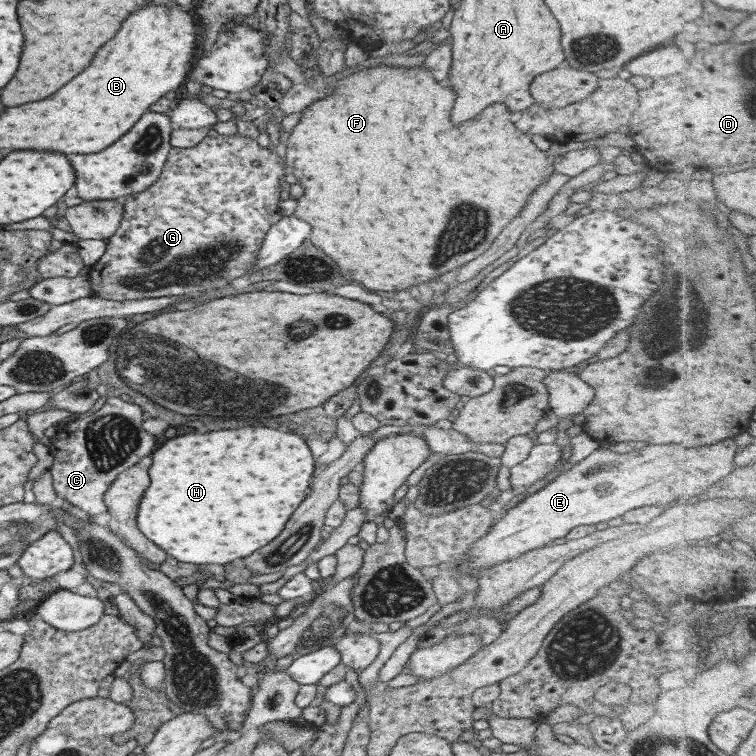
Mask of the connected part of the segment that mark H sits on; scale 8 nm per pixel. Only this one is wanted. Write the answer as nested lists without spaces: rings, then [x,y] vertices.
[[[243,426],[209,434],[183,434],[167,440],[151,454],[149,488],[139,502],[136,525],[147,540],[175,560],[224,565],[233,558],[249,556],[279,534],[289,514],[305,498],[309,470],[313,470],[309,448],[299,436],[289,432]]]

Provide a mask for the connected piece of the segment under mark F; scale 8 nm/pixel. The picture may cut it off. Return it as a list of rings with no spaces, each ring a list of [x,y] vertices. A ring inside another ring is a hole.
[[[375,64],[375,66],[369,66],[369,68],[359,68],[357,72],[351,72],[347,76],[335,78],[335,82],[331,86],[333,88],[327,94],[331,98],[321,98],[321,100],[315,100],[313,104],[306,106],[301,111],[299,122],[293,126],[291,132],[284,136],[284,164],[296,178],[297,184],[303,188],[303,195],[297,198],[292,214],[295,215],[295,218],[303,220],[311,226],[311,236],[308,236],[308,239],[319,250],[323,250],[333,262],[337,262],[339,274],[343,278],[355,280],[369,290],[393,292],[393,290],[409,288],[413,284],[431,280],[439,274],[445,274],[445,272],[449,272],[453,268],[459,268],[461,264],[473,260],[493,242],[493,238],[501,232],[501,228],[511,218],[515,218],[519,214],[519,210],[521,210],[527,198],[531,196],[531,192],[545,184],[546,178],[553,171],[557,171],[553,166],[553,158],[547,156],[545,151],[537,149],[531,143],[529,136],[513,126],[513,123],[509,120],[507,107],[503,104],[491,104],[491,106],[487,106],[487,110],[479,112],[477,118],[471,118],[471,120],[467,120],[459,126],[453,126],[449,122],[449,110],[453,106],[453,92],[449,88],[439,86],[423,66],[392,68],[391,66]]]

